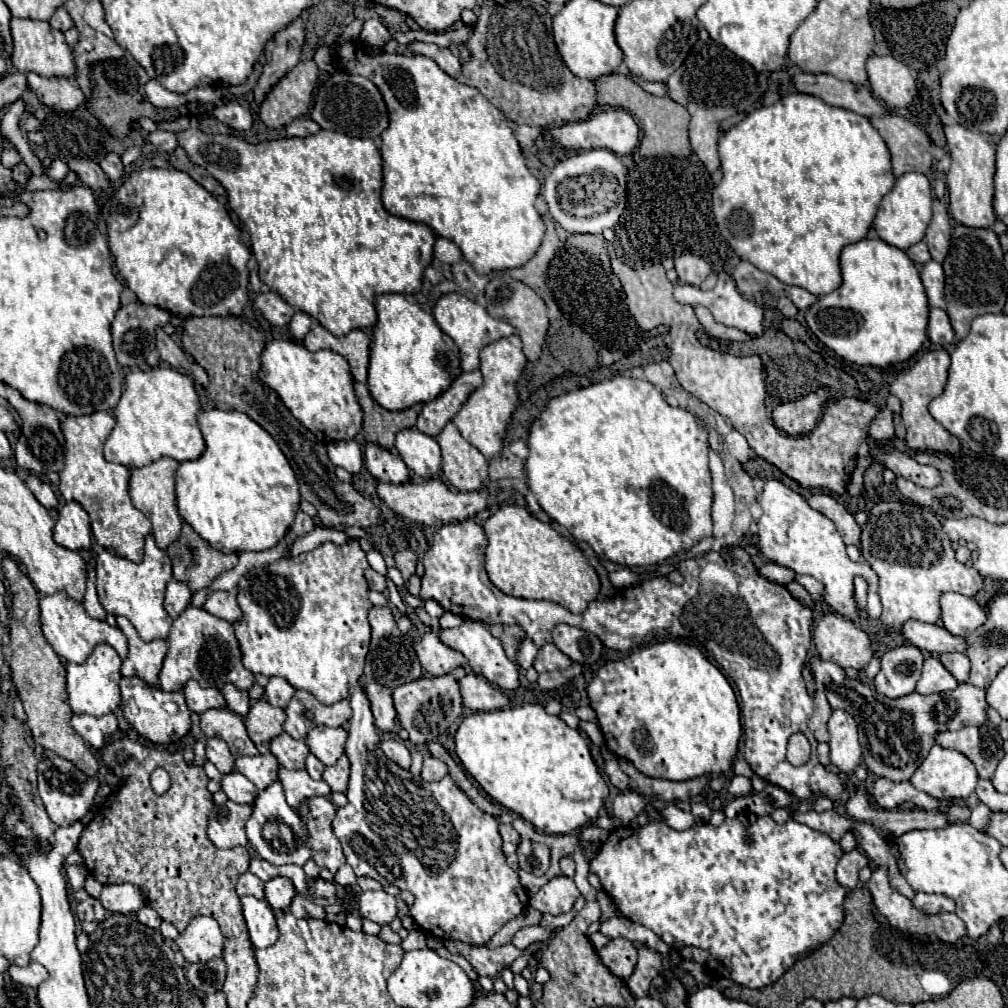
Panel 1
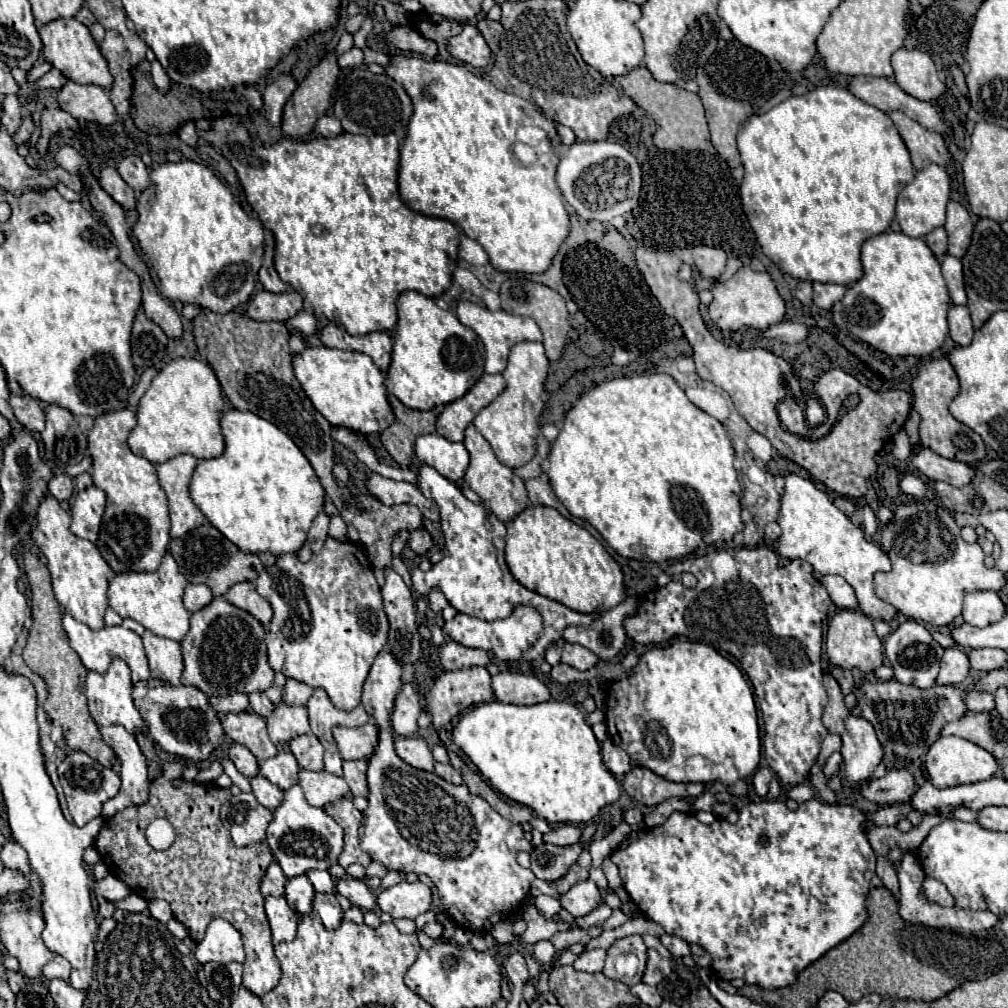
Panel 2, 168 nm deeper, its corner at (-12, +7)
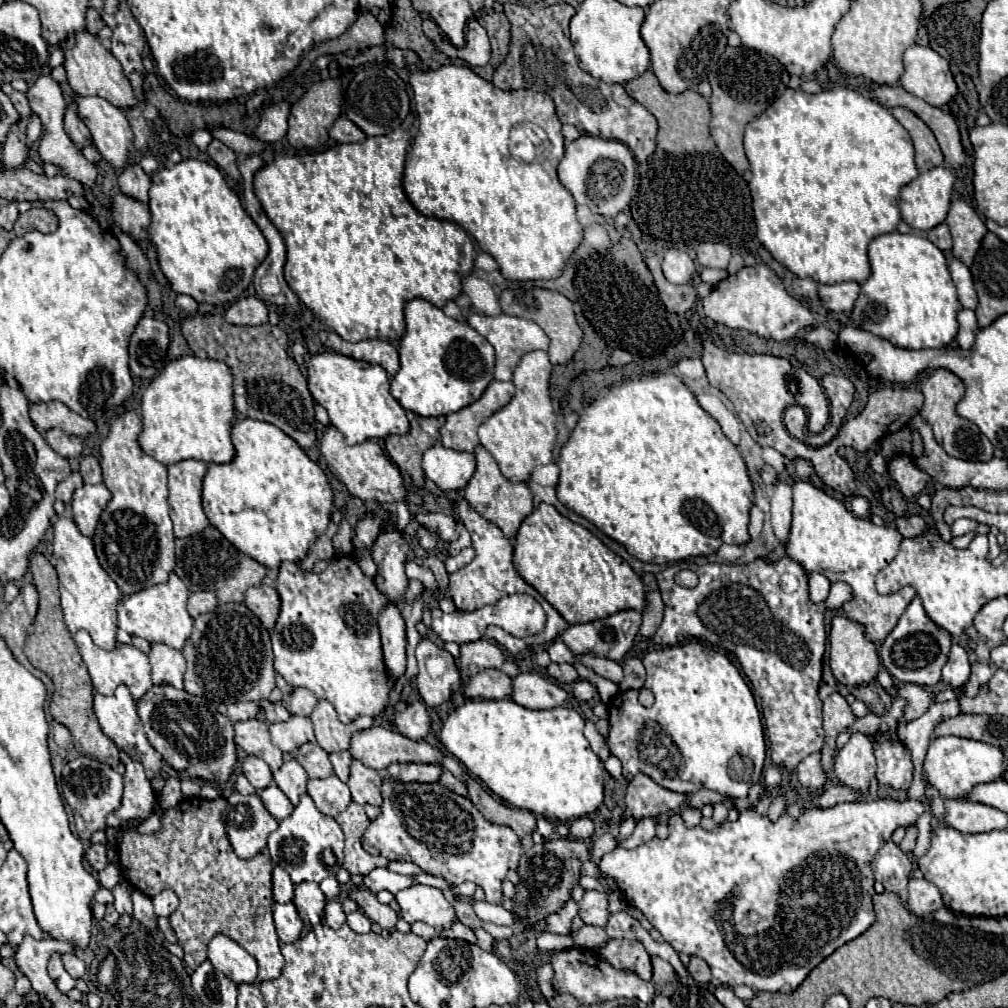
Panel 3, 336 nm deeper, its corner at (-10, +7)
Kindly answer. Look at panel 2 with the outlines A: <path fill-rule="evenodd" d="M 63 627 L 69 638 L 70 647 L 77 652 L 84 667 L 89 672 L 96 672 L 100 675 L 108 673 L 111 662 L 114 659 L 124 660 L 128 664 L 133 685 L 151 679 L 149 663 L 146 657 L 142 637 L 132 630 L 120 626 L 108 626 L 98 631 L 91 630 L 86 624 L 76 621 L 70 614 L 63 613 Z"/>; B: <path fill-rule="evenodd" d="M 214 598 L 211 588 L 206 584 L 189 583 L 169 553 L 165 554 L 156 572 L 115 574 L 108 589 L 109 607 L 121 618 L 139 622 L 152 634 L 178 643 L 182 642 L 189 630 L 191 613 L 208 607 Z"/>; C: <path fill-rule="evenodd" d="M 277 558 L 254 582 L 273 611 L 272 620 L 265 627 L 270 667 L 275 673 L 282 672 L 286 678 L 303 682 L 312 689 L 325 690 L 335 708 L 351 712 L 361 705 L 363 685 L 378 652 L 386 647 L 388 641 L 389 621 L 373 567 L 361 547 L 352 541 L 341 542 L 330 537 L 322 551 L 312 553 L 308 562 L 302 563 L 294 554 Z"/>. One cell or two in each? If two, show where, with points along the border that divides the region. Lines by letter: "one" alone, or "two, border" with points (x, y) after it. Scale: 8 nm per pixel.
A: one
B: two, border (188, 582), (182, 594), (182, 603), (190, 613)
C: one

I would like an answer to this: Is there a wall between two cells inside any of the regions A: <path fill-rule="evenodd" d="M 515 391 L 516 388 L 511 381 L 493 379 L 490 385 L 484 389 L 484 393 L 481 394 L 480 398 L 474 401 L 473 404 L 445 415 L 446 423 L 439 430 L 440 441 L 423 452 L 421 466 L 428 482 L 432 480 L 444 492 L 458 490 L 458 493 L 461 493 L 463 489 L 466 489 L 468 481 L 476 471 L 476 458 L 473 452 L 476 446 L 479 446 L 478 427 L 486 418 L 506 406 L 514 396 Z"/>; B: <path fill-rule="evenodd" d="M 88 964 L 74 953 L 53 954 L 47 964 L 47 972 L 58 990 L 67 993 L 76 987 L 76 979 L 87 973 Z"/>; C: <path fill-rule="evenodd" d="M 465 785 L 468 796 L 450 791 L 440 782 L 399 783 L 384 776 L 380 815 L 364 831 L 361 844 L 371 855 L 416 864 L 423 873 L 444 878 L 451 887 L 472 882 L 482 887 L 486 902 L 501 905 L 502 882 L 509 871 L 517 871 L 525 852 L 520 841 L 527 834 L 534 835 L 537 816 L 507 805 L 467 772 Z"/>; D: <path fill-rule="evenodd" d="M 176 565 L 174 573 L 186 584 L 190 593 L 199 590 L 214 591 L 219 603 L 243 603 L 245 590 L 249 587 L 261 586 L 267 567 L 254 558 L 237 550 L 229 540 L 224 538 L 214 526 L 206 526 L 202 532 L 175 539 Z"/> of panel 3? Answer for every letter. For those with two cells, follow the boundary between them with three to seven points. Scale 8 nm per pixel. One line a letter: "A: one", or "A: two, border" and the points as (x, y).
A: two, border (440, 440), (447, 447), (472, 452)
B: two, border (61, 955), (60, 960), (63, 967), (75, 979)
C: two, border (467, 796), (471, 803), (487, 819), (508, 826), (520, 839)
D: one

